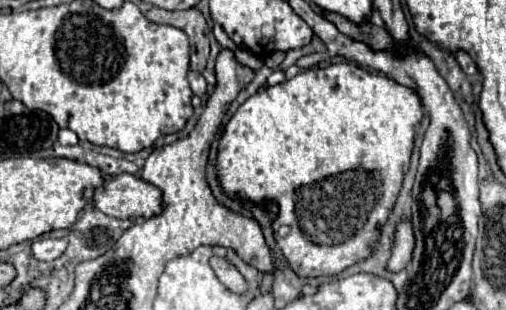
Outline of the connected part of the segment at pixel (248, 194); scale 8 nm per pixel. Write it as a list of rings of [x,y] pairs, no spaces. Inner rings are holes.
[[[333,64],[333,66],[327,66],[327,68],[311,68],[311,70],[303,70],[303,72],[301,72],[301,74],[297,74],[297,76],[295,76],[295,78],[291,78],[291,80],[287,80],[287,82],[281,82],[281,84],[275,84],[275,86],[269,86],[269,88],[265,88],[265,90],[263,90],[263,92],[257,92],[257,94],[255,94],[255,96],[251,96],[251,98],[247,98],[247,100],[245,100],[245,104],[241,104],[241,106],[239,106],[239,108],[237,108],[237,112],[235,112],[235,114],[233,114],[233,116],[231,116],[231,120],[229,120],[229,124],[227,124],[227,126],[225,126],[225,134],[223,134],[223,138],[221,138],[221,142],[219,142],[219,150],[217,150],[217,164],[215,164],[215,170],[217,170],[217,180],[219,180],[219,184],[221,184],[221,188],[223,188],[223,192],[225,192],[225,194],[227,194],[227,196],[231,196],[231,198],[243,198],[243,200],[251,200],[251,202],[265,202],[265,200],[273,200],[273,202],[275,202],[275,204],[277,204],[277,208],[279,208],[279,212],[277,212],[277,218],[275,218],[275,220],[273,220],[273,230],[275,230],[275,234],[277,234],[277,230],[279,230],[279,228],[281,228],[281,226],[289,226],[289,234],[287,234],[287,236],[289,236],[289,238],[291,238],[291,242],[289,242],[289,244],[287,244],[287,240],[285,240],[285,242],[279,242],[279,244],[283,244],[283,246],[281,246],[281,252],[283,252],[283,256],[285,256],[285,258],[287,258],[287,262],[289,262],[289,266],[293,266],[293,270],[295,270],[295,272],[297,272],[297,274],[299,274],[299,276],[321,276],[321,274],[323,274],[323,276],[335,276],[335,274],[341,274],[341,272],[343,272],[343,270],[345,270],[345,268],[347,268],[347,266],[351,266],[351,264],[355,264],[355,262],[361,262],[361,260],[365,260],[365,258],[367,258],[367,256],[369,256],[369,254],[371,254],[371,248],[373,248],[373,244],[375,244],[375,242],[377,242],[377,234],[379,234],[379,232],[377,232],[377,224],[379,224],[379,222],[385,222],[385,220],[387,220],[387,218],[389,218],[389,210],[391,210],[391,206],[393,206],[393,204],[395,204],[395,198],[397,198],[397,194],[399,194],[399,190],[401,190],[401,182],[403,182],[403,174],[405,174],[405,172],[407,172],[407,168],[409,168],[409,158],[411,158],[411,150],[413,150],[413,136],[415,136],[415,126],[417,126],[417,124],[419,124],[419,122],[421,122],[421,118],[423,118],[423,104],[421,104],[421,100],[419,100],[419,96],[417,96],[417,94],[415,94],[415,92],[413,92],[413,90],[411,90],[411,88],[405,88],[405,86],[401,86],[401,84],[397,84],[397,82],[395,82],[395,80],[393,80],[393,78],[389,78],[389,76],[383,76],[383,74],[377,74],[377,72],[367,72],[367,70],[363,70],[363,68],[359,68],[359,66],[355,66],[355,64]],[[347,172],[349,172],[349,184],[347,184],[347,182],[343,182],[343,184],[341,184],[341,182],[339,182],[339,180],[341,180],[341,178],[343,178],[343,174],[345,174],[345,176],[347,176]]]

